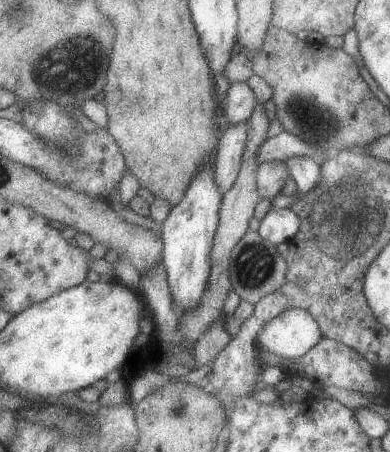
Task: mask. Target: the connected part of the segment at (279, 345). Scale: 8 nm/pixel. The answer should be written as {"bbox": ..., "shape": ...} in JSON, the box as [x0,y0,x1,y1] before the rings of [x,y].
{"bbox":[255,309,324,359],"shape":[[[288,309],[274,317],[255,341],[256,349],[287,359],[310,352],[324,336],[313,314],[306,309]]]}

